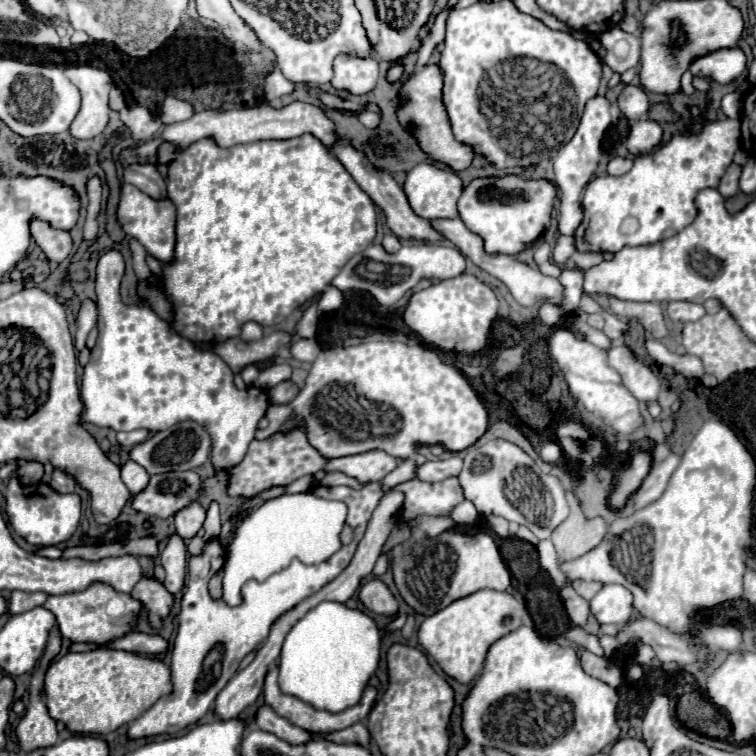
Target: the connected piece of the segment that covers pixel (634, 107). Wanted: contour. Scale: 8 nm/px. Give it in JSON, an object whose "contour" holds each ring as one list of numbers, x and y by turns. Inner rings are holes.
{"contour":[[624,86,622,94,618,96,618,106,628,120,646,118,648,108,650,108,648,96,640,86]]}

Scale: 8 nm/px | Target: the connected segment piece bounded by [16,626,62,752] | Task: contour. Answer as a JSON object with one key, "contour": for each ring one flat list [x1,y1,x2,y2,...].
{"contour":[[58,626,52,628,50,638,48,638,48,646,46,652,38,664,38,670,32,674,32,682,30,682,30,704,26,708,24,718,20,720,18,728,16,728,16,736,20,742,20,748,24,752,32,752,36,748,46,748,46,746,54,746,58,740,58,730,56,730,56,720,48,714,48,708,42,700,42,692,44,692,44,676,50,668,50,662,58,656,62,648,62,636]]}

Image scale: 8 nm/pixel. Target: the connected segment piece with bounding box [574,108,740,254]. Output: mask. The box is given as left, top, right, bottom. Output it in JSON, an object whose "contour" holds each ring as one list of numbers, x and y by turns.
{"contour":[[692,110,694,116,694,130,690,136,674,136,668,144,660,146,652,154,638,156,634,160,634,166,624,176,598,176,586,184,582,204,602,204,592,208,586,214,586,236,582,246,582,226,578,226,574,238,576,238,576,250,580,252,618,252,624,246,642,246,642,244,654,244,666,238,672,238,676,232,686,228,696,218,696,206,694,196,704,188,716,188,722,174,726,172,728,164,732,164,734,152,740,148,740,120,716,120,708,122,702,120,700,110]]}

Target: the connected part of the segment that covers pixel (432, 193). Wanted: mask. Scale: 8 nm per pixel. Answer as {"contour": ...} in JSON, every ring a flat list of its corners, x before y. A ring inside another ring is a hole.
{"contour":[[418,164,404,182,412,210,426,220,454,218,462,188,462,180,454,172,440,170,434,164]]}

